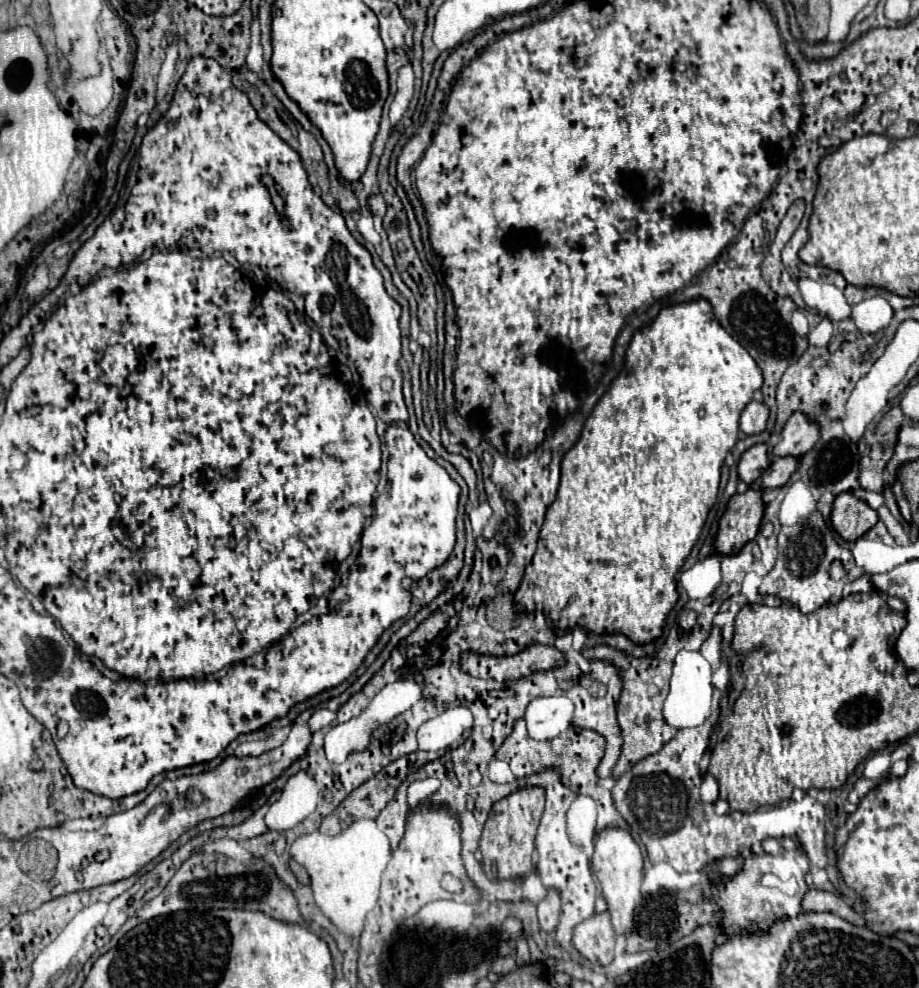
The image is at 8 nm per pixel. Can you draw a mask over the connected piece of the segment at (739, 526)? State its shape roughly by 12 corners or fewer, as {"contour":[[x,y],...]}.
{"contour":[[761,489],[733,495],[719,521],[715,549],[723,555],[757,535]]}

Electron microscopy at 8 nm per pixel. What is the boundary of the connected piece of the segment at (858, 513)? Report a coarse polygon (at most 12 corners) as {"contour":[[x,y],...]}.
{"contour":[[839,493],[831,525],[855,541],[879,521],[853,493]]}

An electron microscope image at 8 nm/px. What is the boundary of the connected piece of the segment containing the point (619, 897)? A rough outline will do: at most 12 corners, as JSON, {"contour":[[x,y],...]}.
{"contour":[[623,829],[595,837],[591,869],[617,935],[633,931],[643,857]]}

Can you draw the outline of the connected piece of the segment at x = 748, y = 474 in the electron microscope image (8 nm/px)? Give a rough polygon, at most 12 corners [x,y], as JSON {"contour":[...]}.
{"contour":[[767,443],[753,445],[739,461],[739,479],[755,483],[771,465]]}

